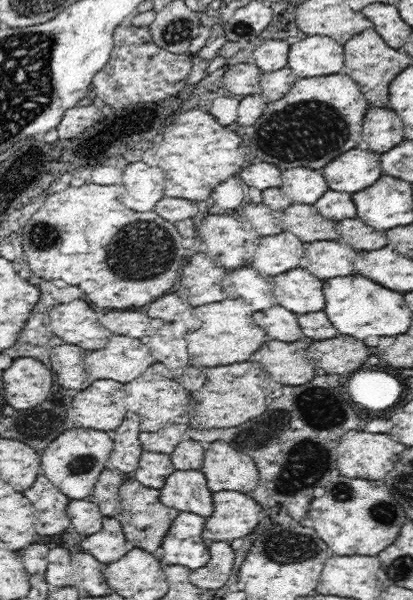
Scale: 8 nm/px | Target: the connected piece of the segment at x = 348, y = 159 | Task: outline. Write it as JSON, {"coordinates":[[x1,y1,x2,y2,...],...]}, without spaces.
{"coordinates":[[358,147,348,150,321,168,327,185,350,194,367,189,382,176,380,155]]}

